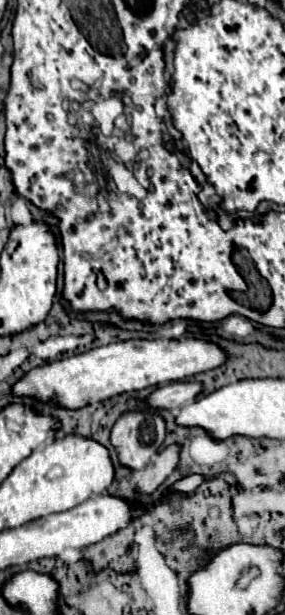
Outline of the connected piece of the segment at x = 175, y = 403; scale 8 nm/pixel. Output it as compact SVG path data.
M179 381L179 383L169 383L155 389L151 395L145 397L145 401L147 401L147 407L151 409L167 409L171 413L177 413L179 407L195 401L195 397L201 391L203 391L201 383Z

